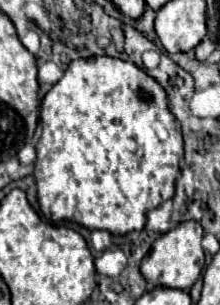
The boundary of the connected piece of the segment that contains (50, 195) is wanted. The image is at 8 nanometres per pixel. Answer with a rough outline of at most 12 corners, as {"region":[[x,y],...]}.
{"region":[[117,57],[41,103],[47,219],[143,231],[175,193],[181,123]]}

